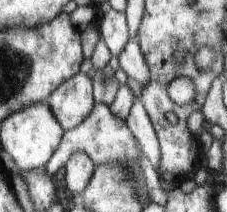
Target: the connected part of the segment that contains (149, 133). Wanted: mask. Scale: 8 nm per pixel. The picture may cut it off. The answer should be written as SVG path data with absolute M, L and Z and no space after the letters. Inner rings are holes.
M142 97L136 99L133 111L127 121L141 142L142 148L149 154L154 166L159 170L159 166L163 160L161 142L155 127L155 121L151 117Z

